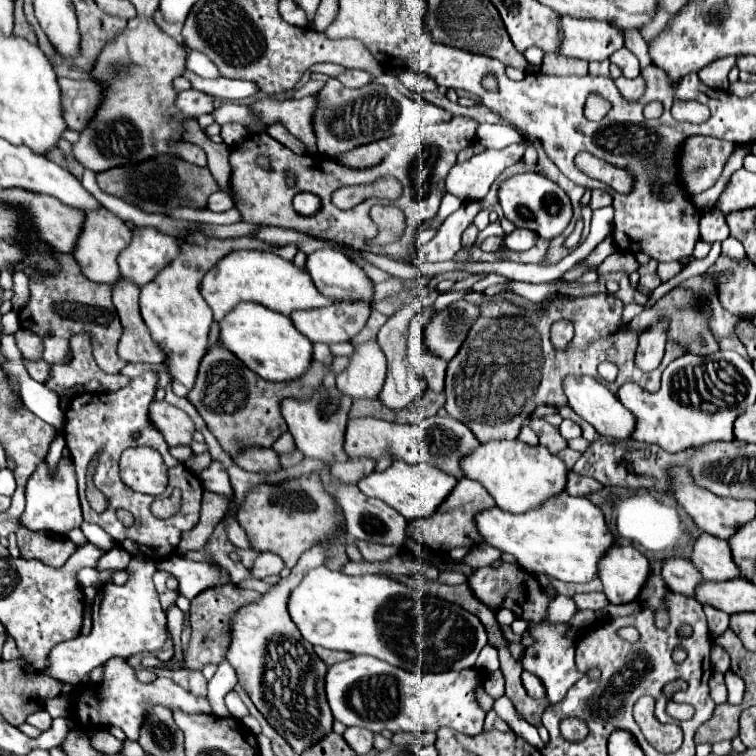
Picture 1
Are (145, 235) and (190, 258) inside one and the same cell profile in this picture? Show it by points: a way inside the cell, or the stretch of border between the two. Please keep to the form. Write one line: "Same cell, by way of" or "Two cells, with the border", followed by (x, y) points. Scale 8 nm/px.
Two cells, with the border (140, 287), (153, 280), (156, 274), (159, 274), (160, 270), (166, 264), (172, 262), (180, 253), (176, 237)

